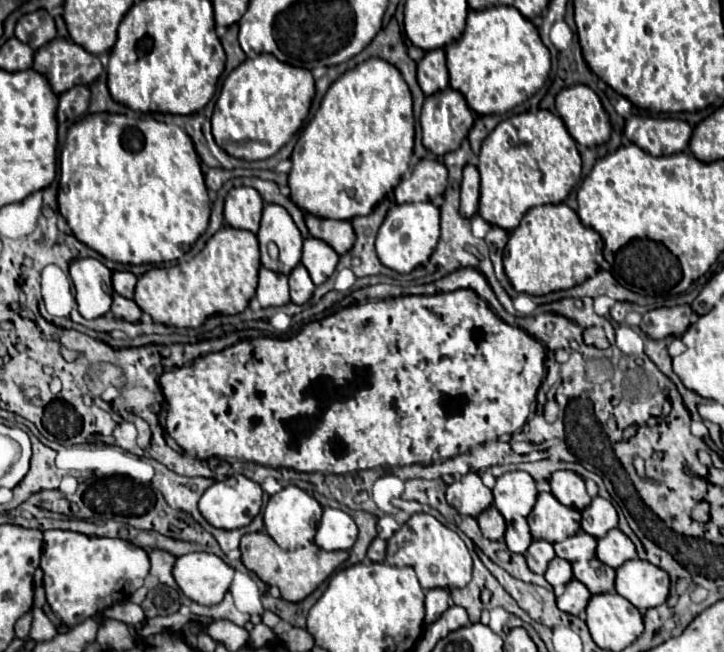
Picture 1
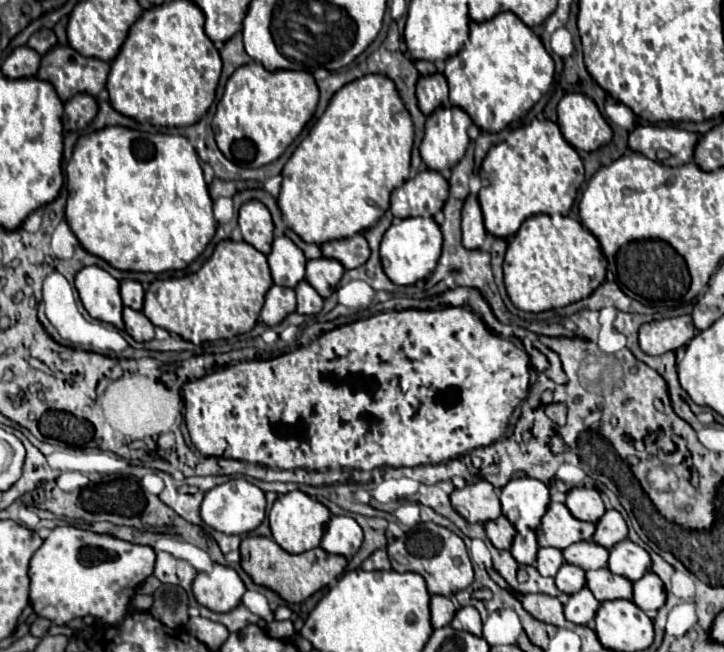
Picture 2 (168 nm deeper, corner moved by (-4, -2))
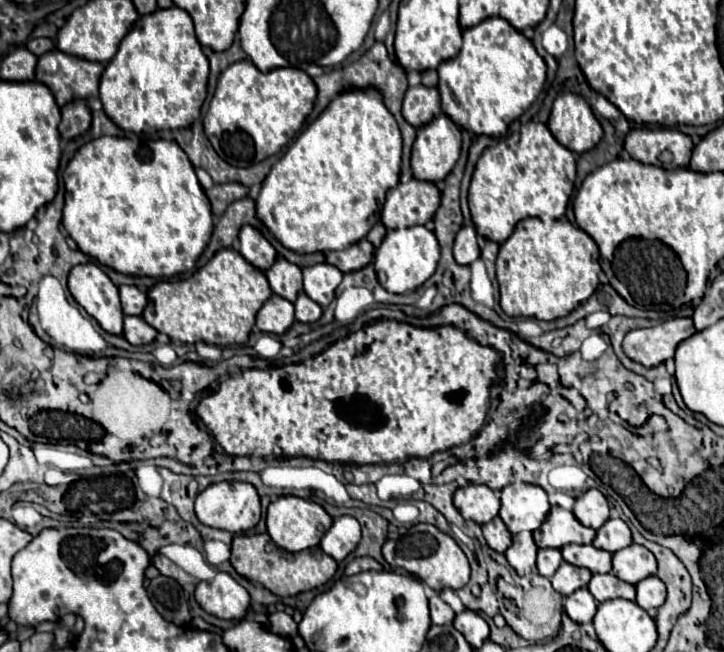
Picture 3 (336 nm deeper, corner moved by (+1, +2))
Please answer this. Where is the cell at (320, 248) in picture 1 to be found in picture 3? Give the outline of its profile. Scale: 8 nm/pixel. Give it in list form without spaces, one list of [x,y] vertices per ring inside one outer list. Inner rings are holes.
[[[317,263],[303,269],[303,291],[317,301],[321,307],[327,307],[333,297],[335,289],[341,283],[343,273],[331,263]]]

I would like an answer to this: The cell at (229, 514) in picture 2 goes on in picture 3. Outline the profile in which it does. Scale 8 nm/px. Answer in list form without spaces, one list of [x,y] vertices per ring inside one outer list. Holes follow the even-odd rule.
[[[243,481],[213,483],[197,495],[195,513],[197,513],[197,519],[207,527],[215,527],[215,529],[231,531],[231,533],[245,533],[251,527],[255,527],[261,519],[259,493],[251,483],[243,483]]]

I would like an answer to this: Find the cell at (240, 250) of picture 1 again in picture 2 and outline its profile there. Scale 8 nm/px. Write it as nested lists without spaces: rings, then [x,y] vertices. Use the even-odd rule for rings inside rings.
[[[220,241],[212,257],[188,277],[172,277],[154,281],[144,299],[144,315],[152,325],[176,333],[182,339],[198,345],[204,341],[230,339],[248,333],[260,315],[264,297],[272,283],[266,255],[252,245],[240,241]]]

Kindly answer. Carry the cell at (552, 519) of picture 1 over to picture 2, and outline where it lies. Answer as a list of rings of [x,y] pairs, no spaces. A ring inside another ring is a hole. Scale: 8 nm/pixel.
[[[550,503],[542,523],[536,531],[540,547],[556,547],[566,549],[578,541],[590,541],[596,525],[576,519],[564,503]]]

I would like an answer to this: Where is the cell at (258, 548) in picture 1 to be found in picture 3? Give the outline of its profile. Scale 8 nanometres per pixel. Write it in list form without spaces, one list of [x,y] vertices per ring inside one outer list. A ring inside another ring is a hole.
[[[267,533],[259,535],[235,535],[231,543],[231,565],[239,575],[253,583],[261,583],[265,589],[279,597],[297,595],[315,587],[325,585],[337,571],[337,561],[321,551],[321,547],[311,547],[299,553],[287,553],[277,547]]]

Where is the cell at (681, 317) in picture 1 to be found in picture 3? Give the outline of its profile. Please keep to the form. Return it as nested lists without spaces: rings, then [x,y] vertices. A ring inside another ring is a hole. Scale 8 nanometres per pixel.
[[[677,317],[655,327],[629,331],[625,335],[623,349],[633,361],[643,363],[645,367],[655,367],[673,357],[677,345],[693,333],[693,321],[689,317]]]

